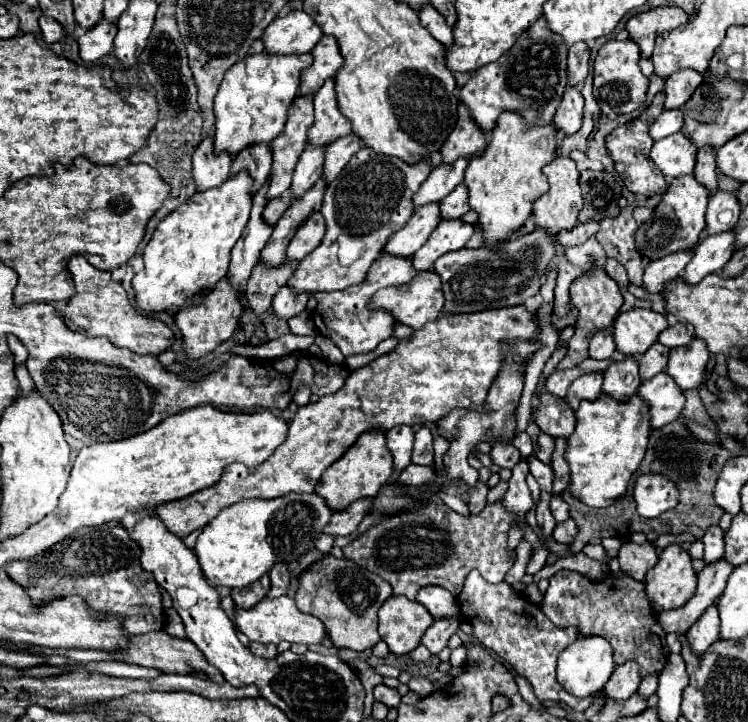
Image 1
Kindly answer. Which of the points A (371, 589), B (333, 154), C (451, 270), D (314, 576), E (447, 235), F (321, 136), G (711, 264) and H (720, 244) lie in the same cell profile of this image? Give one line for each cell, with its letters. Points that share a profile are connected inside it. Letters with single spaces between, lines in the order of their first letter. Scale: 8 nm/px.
A D
B
C
E
F
G H

